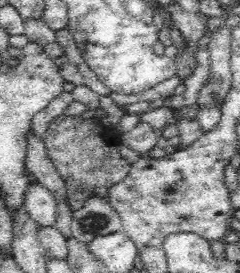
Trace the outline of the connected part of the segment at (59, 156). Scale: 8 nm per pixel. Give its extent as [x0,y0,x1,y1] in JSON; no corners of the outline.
[44,115,131,211]

